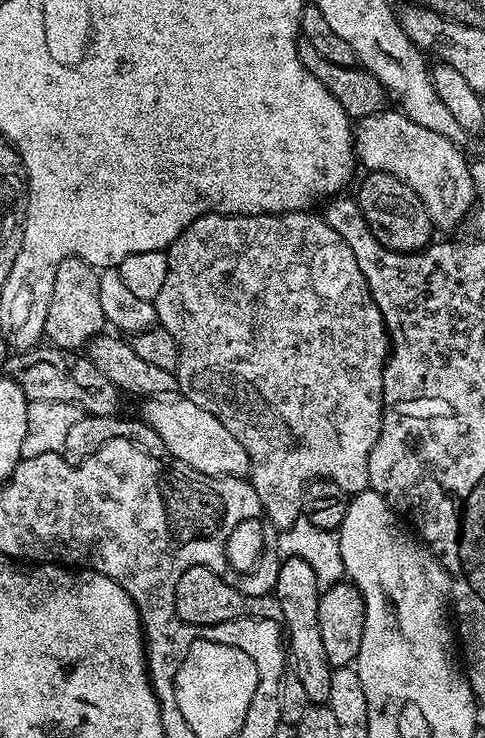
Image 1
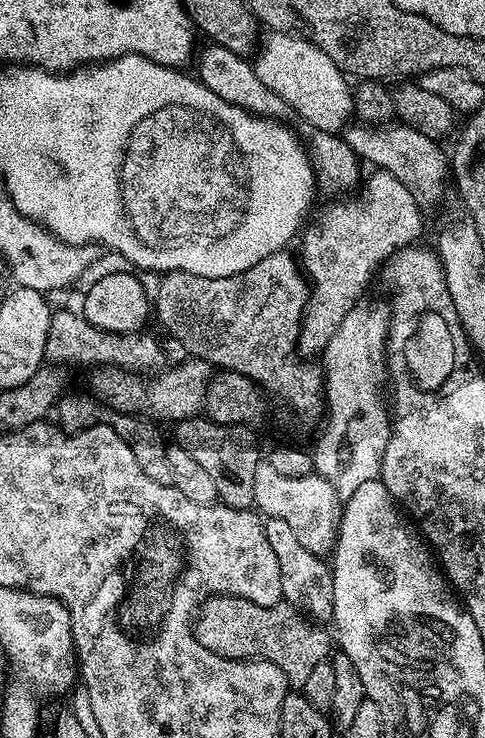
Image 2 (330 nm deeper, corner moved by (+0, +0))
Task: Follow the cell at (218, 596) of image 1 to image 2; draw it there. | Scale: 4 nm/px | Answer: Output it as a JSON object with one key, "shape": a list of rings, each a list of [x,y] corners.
{"shape":[[[244,596],[208,597],[200,605],[191,626],[197,642],[210,650],[210,654],[218,654],[227,660],[255,658],[270,662],[286,674],[289,685],[296,690],[306,686],[314,666],[329,659],[333,651],[333,633],[324,628],[327,627],[309,620],[292,604],[258,606]]]}

